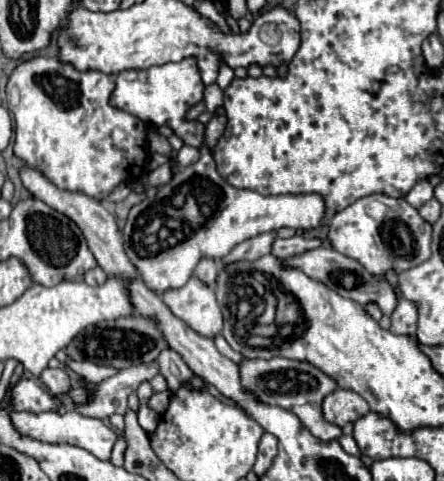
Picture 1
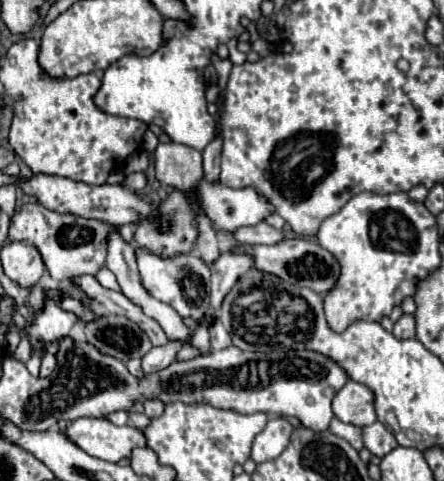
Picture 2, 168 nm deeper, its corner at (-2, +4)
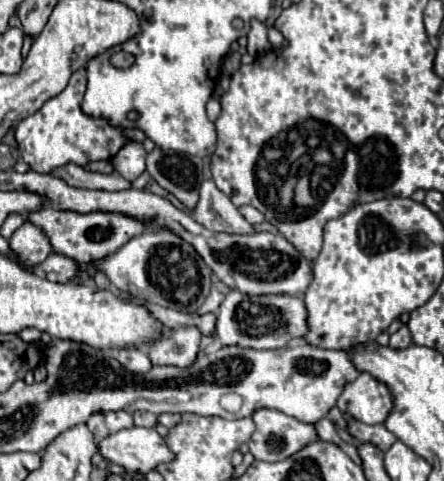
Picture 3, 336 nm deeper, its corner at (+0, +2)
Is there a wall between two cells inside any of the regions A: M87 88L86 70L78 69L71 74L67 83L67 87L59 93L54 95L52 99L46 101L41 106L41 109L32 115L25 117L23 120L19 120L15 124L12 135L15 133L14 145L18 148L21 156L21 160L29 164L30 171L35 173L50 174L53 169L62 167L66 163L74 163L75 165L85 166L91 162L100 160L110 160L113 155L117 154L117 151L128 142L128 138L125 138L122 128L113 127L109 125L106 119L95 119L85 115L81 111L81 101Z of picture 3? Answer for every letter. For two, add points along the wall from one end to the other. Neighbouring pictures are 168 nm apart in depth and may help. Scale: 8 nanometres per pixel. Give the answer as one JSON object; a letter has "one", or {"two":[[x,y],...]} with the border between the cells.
{"A":"one"}

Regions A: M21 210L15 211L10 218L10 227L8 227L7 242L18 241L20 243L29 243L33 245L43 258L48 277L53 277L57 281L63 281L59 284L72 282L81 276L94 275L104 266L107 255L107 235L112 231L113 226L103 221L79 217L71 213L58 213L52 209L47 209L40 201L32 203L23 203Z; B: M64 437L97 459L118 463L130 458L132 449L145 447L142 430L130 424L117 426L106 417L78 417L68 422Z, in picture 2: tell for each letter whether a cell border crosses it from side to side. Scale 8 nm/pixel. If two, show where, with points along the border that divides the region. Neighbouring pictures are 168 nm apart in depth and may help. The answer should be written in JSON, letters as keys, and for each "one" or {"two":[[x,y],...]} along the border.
{"A":"one","B":"one"}

